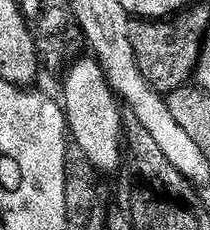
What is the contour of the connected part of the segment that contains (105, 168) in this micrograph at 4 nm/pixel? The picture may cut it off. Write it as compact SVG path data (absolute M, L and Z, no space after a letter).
M87 55L83 61L76 62L71 69L70 67L71 65L65 70L66 101L64 100L69 136L100 172L114 173L124 165L124 116L122 117L120 102L106 81L101 65L93 56Z

